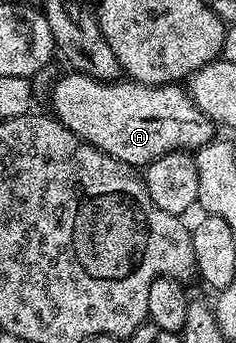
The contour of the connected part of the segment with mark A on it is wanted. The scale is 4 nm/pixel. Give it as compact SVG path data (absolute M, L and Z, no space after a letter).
M67 72L55 86L55 99L52 100L51 106L54 117L78 138L84 138L98 150L103 150L109 156L136 168L145 168L153 160L172 154L174 150L194 152L216 137L216 123L212 122L209 116L205 116L201 108L197 108L190 93L179 84L146 86L130 80L99 82L88 74Z

